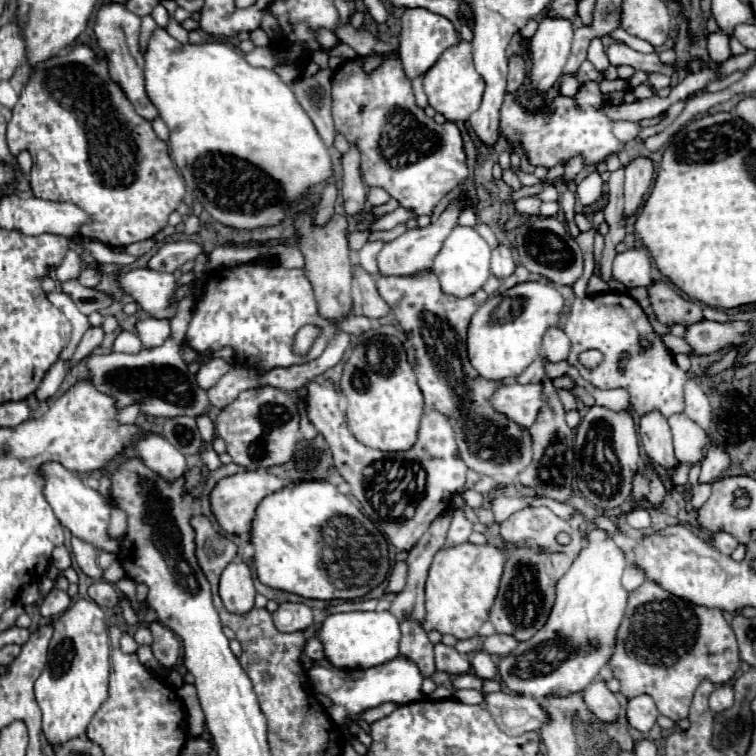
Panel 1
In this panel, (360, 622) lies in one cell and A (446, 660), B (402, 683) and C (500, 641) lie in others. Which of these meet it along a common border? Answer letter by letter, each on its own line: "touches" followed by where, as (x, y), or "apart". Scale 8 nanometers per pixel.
A: apart
B: touches (363, 668)
C: apart

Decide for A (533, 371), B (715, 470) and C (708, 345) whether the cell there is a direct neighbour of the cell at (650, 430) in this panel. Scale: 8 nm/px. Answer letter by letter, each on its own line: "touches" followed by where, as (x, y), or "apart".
A: apart
B: apart
C: apart

